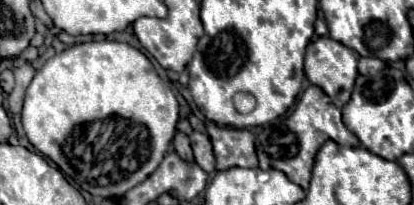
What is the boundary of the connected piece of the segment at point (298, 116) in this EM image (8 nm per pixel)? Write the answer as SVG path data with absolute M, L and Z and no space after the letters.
M311 85L305 89L305 93L301 95L301 99L295 105L295 111L289 117L277 119L277 121L265 125L261 129L261 133L257 135L255 147L257 147L257 155L259 155L259 165L263 167L263 153L265 153L269 159L269 167L283 171L293 183L307 189L315 153L327 139L332 139L339 145L347 145L347 147L359 146L359 139L343 123L341 109L331 102L321 87Z

